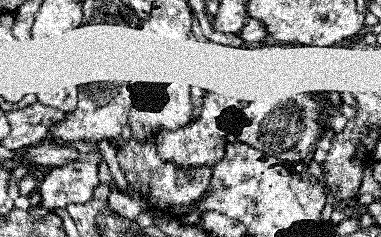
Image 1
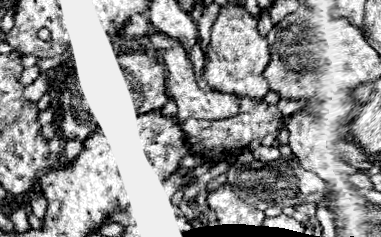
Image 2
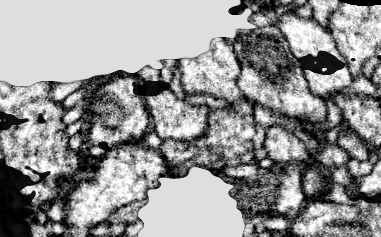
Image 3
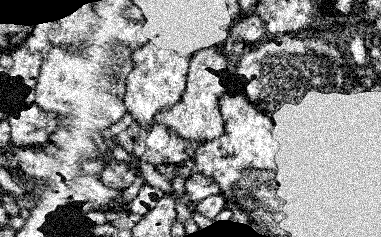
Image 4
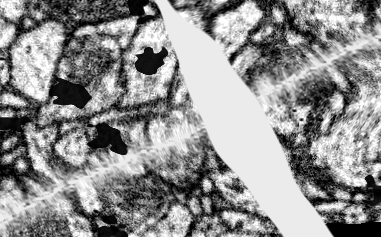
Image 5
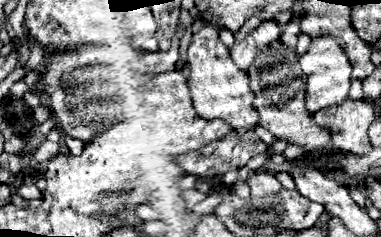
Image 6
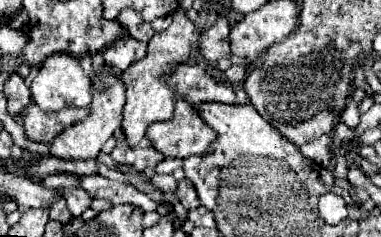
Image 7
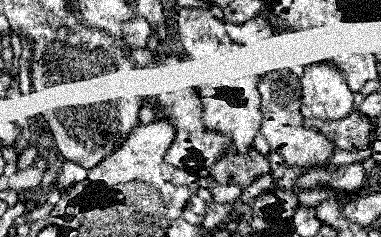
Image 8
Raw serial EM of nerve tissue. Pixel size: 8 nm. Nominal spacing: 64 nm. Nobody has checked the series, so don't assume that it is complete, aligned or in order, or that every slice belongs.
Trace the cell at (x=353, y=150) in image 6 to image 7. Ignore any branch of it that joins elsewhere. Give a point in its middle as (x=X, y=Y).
(x=40, y=127)

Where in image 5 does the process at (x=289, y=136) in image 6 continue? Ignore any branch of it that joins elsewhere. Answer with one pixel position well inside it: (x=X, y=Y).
(x=89, y=82)

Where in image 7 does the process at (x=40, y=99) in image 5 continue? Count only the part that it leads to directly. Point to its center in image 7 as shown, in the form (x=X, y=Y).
(x=61, y=84)

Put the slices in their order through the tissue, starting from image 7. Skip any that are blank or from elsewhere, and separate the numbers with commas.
7, 8, 4, 6, 1, 2, 3, 5

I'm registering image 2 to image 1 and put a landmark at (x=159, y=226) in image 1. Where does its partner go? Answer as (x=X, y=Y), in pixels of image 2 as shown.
(x=238, y=163)

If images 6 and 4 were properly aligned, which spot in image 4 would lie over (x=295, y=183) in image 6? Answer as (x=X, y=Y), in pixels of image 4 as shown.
(x=90, y=166)

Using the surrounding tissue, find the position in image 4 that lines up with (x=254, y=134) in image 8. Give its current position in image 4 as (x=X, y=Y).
(x=131, y=118)

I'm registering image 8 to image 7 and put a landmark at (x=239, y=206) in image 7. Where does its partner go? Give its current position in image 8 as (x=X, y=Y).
(x=148, y=214)

